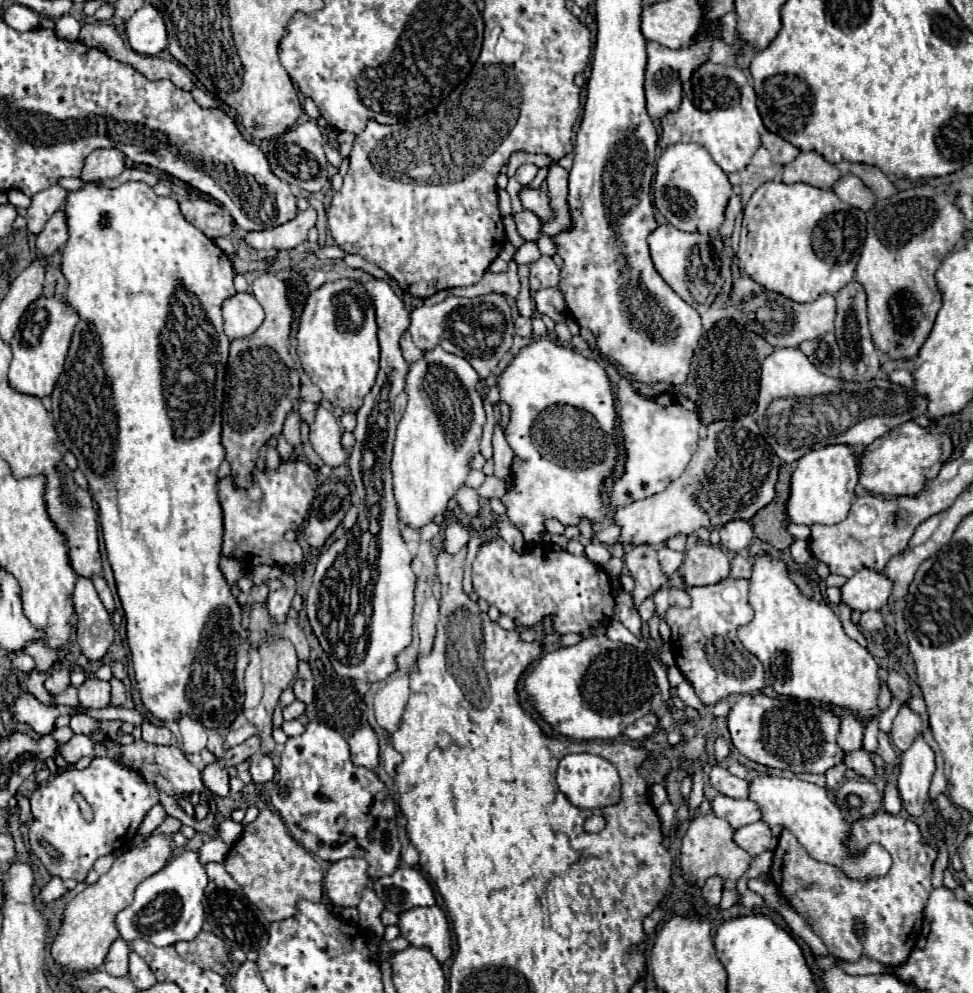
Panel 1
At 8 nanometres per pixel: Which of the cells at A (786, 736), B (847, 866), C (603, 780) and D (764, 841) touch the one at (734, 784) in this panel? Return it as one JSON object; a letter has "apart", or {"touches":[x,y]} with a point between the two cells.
{"A":"apart","B":{"touches":[747,789]},"C":"apart","D":"apart"}

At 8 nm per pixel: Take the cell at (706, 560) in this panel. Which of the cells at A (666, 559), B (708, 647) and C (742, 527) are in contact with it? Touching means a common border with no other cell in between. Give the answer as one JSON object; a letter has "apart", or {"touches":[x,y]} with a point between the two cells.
{"A":{"touches":[682,561]},"B":{"touches":[708,584]},"C":{"touches":[724,549]}}

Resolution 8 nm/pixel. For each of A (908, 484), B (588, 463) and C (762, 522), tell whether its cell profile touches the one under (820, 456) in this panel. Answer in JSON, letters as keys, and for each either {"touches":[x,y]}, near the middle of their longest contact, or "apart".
{"A":{"touches":[858,473]},"B":"apart","C":{"touches":[789,494]}}

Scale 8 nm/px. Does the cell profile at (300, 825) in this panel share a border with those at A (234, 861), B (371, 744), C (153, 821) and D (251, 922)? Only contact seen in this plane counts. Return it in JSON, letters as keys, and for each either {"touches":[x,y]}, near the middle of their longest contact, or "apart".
{"A":{"touches":[293,837]},"B":{"touches":[352,760]},"C":"apart","D":"apart"}

